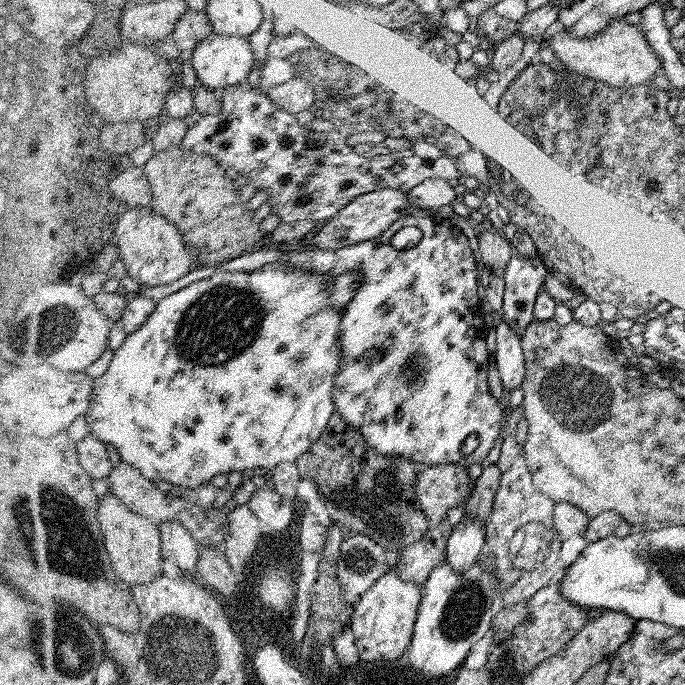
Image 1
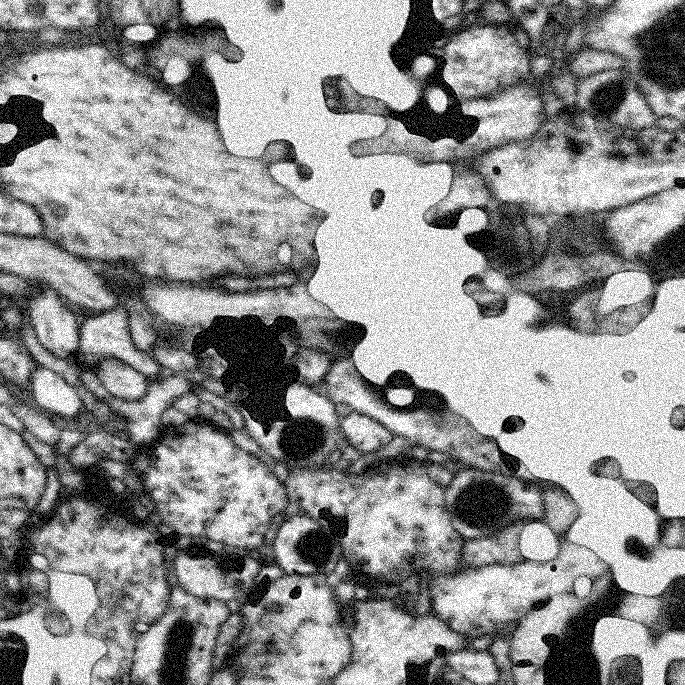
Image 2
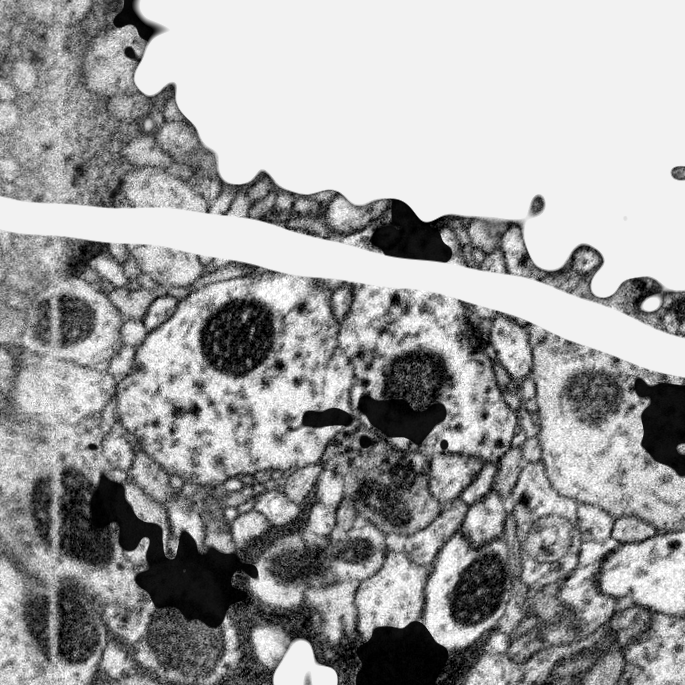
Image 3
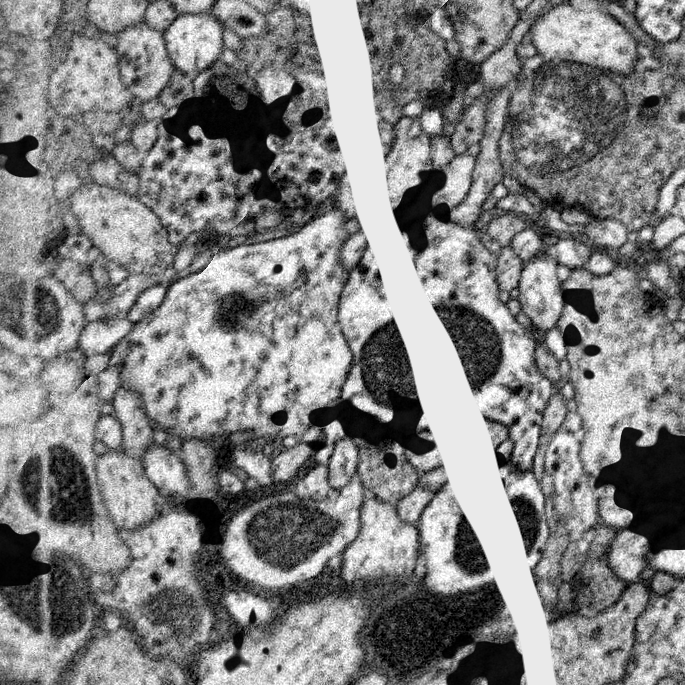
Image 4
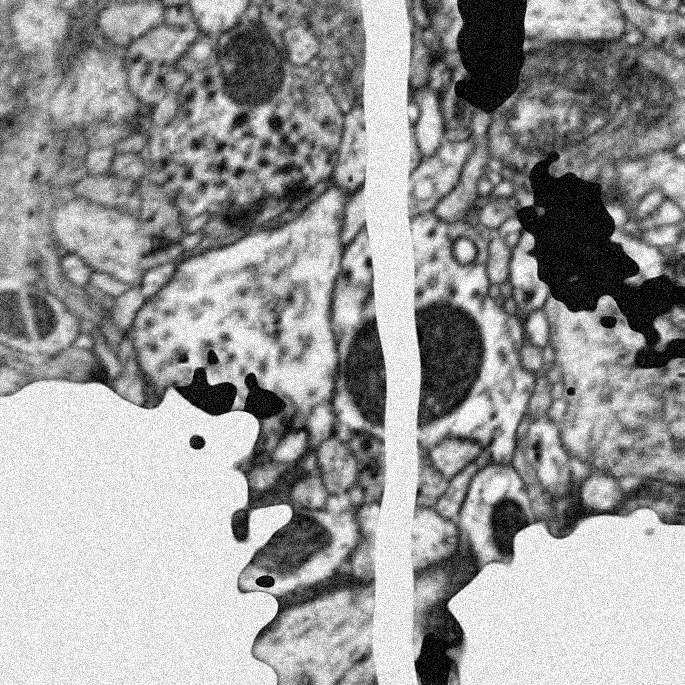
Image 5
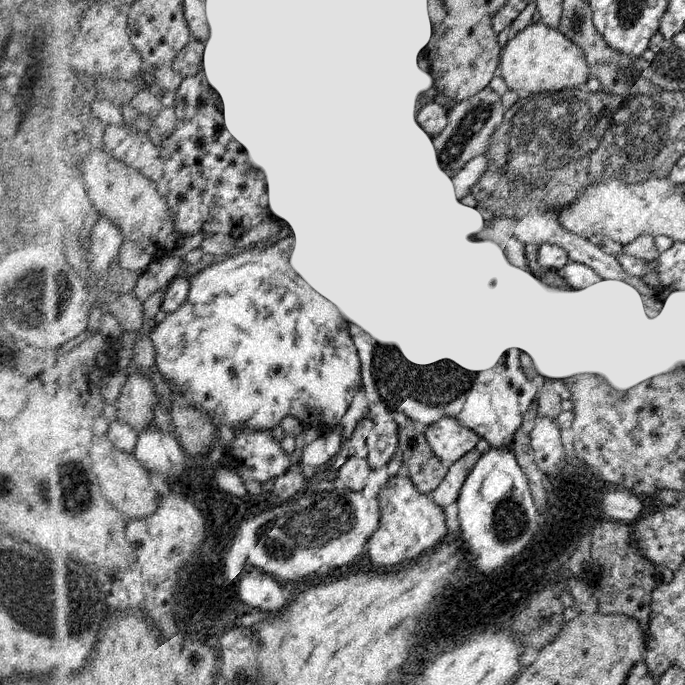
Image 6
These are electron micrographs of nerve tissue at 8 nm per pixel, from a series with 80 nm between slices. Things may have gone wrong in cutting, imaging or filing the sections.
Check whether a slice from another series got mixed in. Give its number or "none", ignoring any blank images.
2

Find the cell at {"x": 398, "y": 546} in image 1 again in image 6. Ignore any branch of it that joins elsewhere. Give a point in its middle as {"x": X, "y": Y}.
{"x": 427, "y": 471}

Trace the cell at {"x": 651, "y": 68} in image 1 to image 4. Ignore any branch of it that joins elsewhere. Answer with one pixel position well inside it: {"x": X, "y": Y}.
{"x": 597, "y": 39}

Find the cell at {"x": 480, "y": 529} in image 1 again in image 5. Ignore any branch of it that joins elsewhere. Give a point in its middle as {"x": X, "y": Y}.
{"x": 438, "y": 365}

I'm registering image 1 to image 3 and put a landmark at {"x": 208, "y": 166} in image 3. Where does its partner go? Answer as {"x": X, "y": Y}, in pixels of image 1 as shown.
{"x": 189, "y": 197}

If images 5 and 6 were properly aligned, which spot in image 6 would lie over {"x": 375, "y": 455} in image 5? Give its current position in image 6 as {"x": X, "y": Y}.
{"x": 410, "y": 434}

